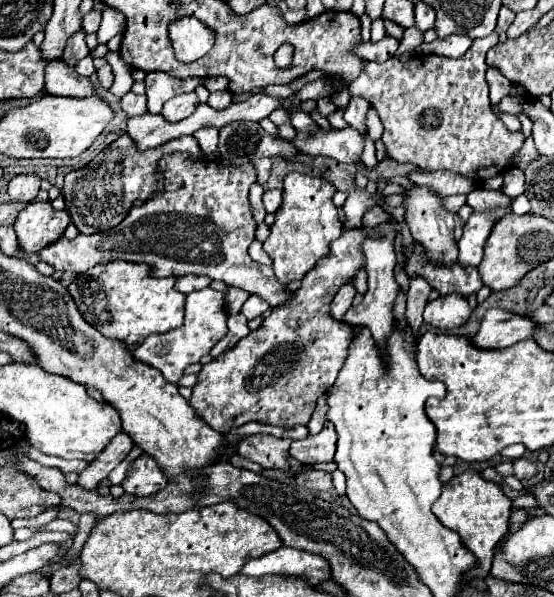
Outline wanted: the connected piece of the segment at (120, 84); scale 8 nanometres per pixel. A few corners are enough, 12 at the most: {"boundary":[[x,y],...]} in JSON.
{"boundary":[[108,52],[114,80],[110,92],[120,98],[130,92],[132,80],[130,68],[122,62],[118,52]]}

